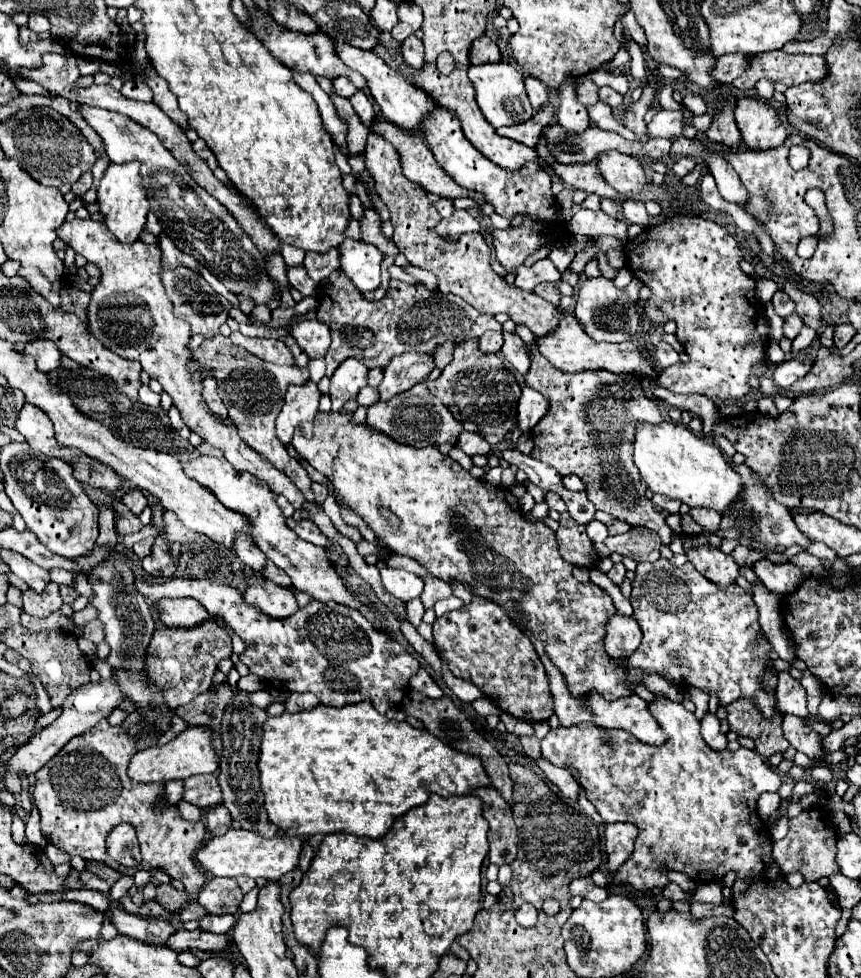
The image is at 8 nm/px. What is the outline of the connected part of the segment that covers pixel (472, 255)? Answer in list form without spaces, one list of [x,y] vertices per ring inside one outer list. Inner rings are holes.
[[[369,130],[369,136],[367,136],[365,166],[375,180],[375,188],[379,192],[379,196],[383,198],[383,202],[387,204],[387,208],[391,212],[391,224],[395,228],[395,234],[393,234],[395,246],[399,248],[401,254],[405,254],[409,264],[431,270],[439,280],[437,288],[441,292],[451,292],[455,296],[461,296],[467,304],[471,304],[473,308],[483,310],[487,314],[507,312],[513,322],[525,324],[537,336],[547,336],[547,334],[555,332],[563,312],[555,304],[539,298],[533,292],[519,290],[517,286],[507,284],[499,274],[495,274],[491,268],[491,258],[489,258],[491,250],[481,234],[467,232],[455,242],[455,240],[443,238],[435,232],[435,226],[441,220],[439,212],[429,202],[423,186],[419,186],[403,176],[399,152],[391,146],[391,142],[387,142],[375,130]]]

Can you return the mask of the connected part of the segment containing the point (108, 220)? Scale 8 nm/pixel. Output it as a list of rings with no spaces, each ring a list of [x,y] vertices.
[[[139,162],[109,164],[97,188],[97,204],[99,204],[99,214],[103,216],[103,224],[117,236],[119,242],[133,244],[135,240],[139,240],[139,234],[145,226],[145,218],[149,212],[147,190],[139,186]]]

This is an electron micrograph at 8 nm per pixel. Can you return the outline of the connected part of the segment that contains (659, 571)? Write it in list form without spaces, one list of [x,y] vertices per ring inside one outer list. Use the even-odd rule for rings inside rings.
[[[659,558],[653,564],[637,566],[633,578],[631,606],[633,618],[639,622],[643,632],[641,646],[629,658],[627,680],[631,684],[643,684],[645,674],[659,674],[675,686],[691,686],[707,694],[717,694],[721,706],[727,706],[737,698],[755,698],[765,716],[773,714],[775,698],[759,690],[759,674],[763,674],[763,670],[769,664],[771,644],[767,642],[759,626],[757,606],[747,590],[743,590],[737,584],[719,588],[707,578],[703,578],[691,566],[691,562],[685,562],[683,566],[673,566],[669,560]]]

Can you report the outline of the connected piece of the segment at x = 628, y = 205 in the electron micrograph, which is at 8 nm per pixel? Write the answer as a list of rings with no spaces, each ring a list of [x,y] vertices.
[[[629,198],[629,200],[625,200],[625,202],[621,204],[621,214],[625,216],[627,224],[641,224],[641,226],[647,226],[647,228],[649,228],[649,224],[655,220],[655,218],[651,218],[651,216],[645,212],[645,204],[643,204],[643,202],[633,200],[633,198]]]

